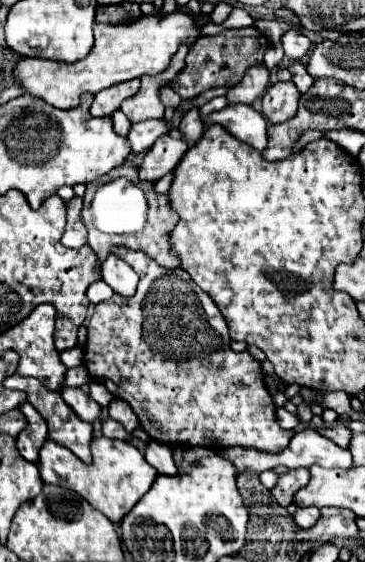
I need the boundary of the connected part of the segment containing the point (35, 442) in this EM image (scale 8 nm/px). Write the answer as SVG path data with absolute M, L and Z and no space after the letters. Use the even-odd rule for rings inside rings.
M22 403L18 409L24 413L28 425L16 437L16 447L24 459L38 463L38 451L44 445L44 441L48 439L46 421L40 417L40 413L30 403Z

